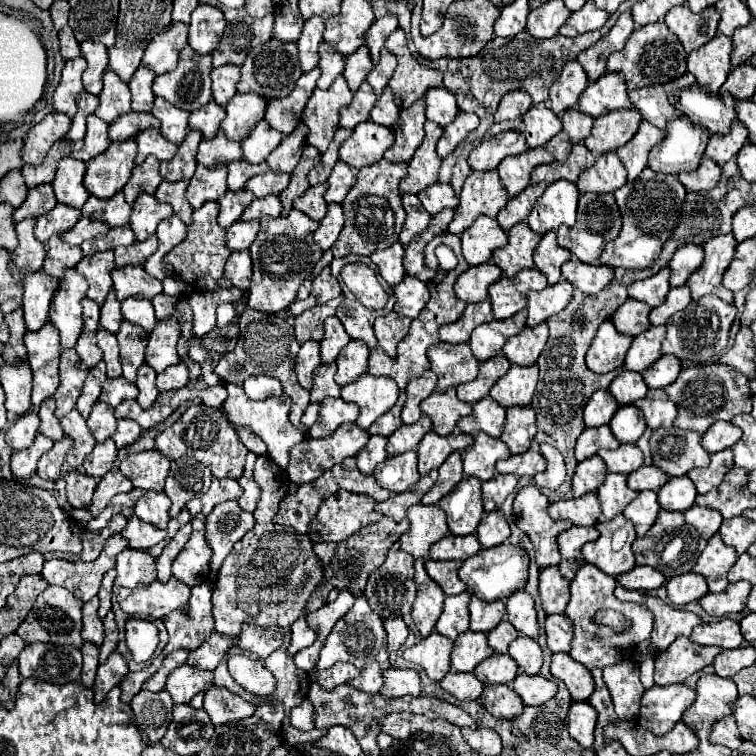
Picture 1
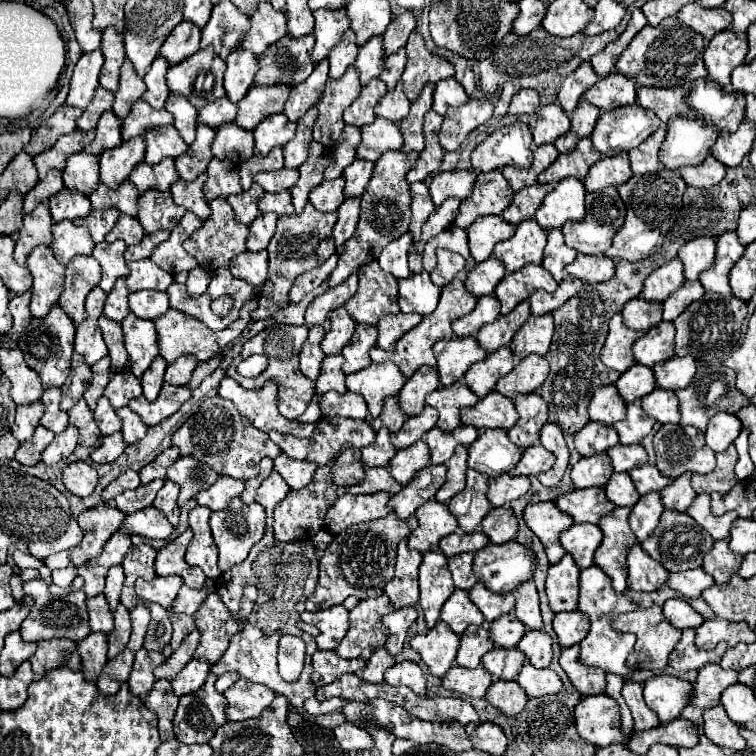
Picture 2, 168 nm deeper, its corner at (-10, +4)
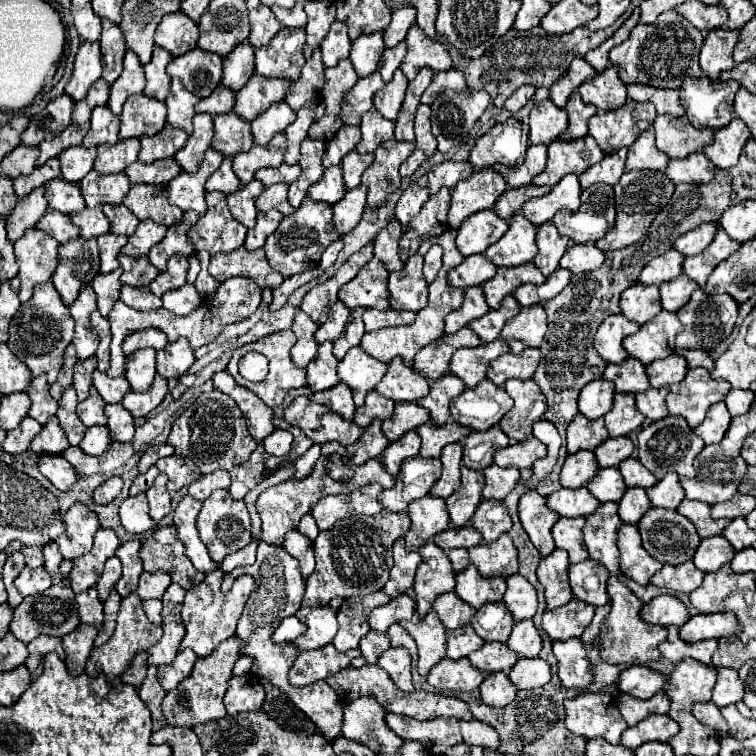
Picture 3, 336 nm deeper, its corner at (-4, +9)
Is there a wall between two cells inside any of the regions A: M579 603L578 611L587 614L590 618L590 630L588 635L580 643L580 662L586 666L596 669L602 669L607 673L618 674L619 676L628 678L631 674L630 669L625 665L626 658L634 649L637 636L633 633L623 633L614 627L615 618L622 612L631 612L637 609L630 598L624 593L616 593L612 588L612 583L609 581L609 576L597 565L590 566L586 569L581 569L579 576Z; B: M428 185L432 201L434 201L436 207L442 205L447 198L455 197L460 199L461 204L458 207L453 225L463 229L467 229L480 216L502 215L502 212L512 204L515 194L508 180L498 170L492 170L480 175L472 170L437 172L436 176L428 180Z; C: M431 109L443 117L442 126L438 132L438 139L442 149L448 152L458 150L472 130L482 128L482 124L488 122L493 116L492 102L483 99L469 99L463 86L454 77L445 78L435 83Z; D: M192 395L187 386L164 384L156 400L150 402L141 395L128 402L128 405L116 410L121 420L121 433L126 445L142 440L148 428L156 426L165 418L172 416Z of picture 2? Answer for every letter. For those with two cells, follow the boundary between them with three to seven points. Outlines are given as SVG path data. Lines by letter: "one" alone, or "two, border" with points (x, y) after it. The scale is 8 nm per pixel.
A: one
B: two, border (477, 175), (471, 191), (461, 201)
C: two, border (468, 99), (459, 105), (450, 107), (443, 116)
D: two, border (126, 405), (138, 416), (148, 427)

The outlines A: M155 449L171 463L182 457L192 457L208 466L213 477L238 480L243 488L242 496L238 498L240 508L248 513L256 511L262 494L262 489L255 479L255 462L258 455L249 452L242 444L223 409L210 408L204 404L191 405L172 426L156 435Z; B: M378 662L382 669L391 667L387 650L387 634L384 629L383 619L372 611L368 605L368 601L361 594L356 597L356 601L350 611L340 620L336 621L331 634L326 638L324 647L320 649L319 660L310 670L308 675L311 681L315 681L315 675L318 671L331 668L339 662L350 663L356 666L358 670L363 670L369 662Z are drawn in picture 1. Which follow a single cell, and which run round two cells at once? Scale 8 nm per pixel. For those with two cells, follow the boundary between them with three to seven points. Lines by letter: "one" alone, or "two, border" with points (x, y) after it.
A: two, border (248, 451), (245, 455), (243, 471), (237, 479)
B: one

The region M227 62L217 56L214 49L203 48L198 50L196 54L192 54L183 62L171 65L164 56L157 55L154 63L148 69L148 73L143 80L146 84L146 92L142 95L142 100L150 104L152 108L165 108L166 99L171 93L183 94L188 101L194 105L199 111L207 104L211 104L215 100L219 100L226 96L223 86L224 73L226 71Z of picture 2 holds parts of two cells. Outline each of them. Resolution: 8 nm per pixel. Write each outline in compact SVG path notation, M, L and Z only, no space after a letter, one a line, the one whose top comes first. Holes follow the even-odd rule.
M203 48L179 64L170 65L167 85L171 93L183 94L199 111L226 96L223 86L227 62L214 49Z
M157 55L143 78L147 89L142 95L142 100L150 104L152 108L165 108L166 99L171 94L167 85L167 72L170 65L164 56Z

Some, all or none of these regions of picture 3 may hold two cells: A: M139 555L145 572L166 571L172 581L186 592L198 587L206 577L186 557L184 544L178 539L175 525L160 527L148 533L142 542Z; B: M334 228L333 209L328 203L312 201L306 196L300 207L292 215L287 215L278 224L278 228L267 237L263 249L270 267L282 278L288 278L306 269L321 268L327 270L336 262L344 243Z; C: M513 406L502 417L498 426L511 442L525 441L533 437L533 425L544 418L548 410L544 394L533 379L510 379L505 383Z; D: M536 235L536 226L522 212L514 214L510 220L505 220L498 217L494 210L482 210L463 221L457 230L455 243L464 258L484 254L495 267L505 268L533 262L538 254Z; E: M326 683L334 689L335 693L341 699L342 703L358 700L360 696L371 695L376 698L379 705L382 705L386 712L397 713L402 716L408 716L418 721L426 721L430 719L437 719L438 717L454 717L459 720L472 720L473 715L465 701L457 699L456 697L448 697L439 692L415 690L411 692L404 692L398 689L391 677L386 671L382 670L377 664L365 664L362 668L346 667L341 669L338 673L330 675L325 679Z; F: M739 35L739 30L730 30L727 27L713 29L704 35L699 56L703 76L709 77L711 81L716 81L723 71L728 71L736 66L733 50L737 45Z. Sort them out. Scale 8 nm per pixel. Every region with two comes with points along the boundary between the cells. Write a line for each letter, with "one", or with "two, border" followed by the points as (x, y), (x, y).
A: one
B: two, border (339, 239), (334, 240), (321, 253), (317, 262), (318, 266)
C: one
D: two, border (509, 220), (505, 231), (484, 250), (484, 253)
E: one
F: one

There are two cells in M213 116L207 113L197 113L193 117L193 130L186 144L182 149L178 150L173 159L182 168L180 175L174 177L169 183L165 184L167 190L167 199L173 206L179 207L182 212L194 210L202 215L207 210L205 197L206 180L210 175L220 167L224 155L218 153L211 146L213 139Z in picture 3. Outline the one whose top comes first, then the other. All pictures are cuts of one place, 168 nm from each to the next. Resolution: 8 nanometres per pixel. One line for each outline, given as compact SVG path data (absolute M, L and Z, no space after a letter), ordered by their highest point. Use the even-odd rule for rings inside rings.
M197 113L193 117L193 130L186 144L178 150L173 159L185 173L196 173L202 164L206 150L211 147L213 139L213 116Z
M212 146L208 148L196 173L185 173L183 170L180 175L165 184L169 203L179 207L182 212L194 210L202 215L207 210L206 180L220 167L223 159L224 155Z

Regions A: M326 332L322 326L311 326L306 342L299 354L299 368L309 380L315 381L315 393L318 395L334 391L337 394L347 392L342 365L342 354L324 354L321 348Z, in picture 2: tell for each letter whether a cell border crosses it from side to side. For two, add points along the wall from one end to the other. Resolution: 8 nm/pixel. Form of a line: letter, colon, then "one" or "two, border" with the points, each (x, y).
A: two, border (327, 355), (320, 364), (316, 380)

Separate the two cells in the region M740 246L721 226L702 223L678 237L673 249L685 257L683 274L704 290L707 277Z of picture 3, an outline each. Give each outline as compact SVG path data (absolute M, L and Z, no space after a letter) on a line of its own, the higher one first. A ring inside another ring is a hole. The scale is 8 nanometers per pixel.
M702 223L698 225L695 229L678 237L673 249L678 250L678 253L685 258L703 253L704 249L713 243L717 226L715 223Z
M717 226L714 241L704 252L691 257L686 257L683 264L683 274L687 275L692 281L696 282L699 288L706 288L707 277L712 271L728 256L735 253L741 244L734 241L724 231L724 228Z

